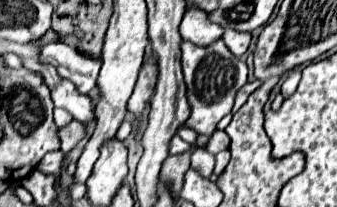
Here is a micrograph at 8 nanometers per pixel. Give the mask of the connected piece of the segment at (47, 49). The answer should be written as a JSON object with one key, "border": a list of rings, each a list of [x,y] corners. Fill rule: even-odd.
{"border":[[[60,41],[44,45],[40,59],[42,59],[42,63],[54,65],[62,79],[72,81],[76,85],[78,93],[84,95],[96,87],[96,79],[98,79],[98,71],[100,71],[100,59],[80,55],[74,47],[60,43]]]}

